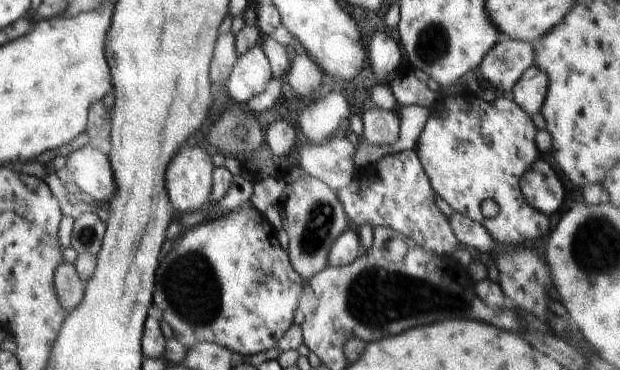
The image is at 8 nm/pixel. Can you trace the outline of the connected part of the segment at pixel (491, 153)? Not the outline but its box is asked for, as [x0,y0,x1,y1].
[415,91,550,244]

